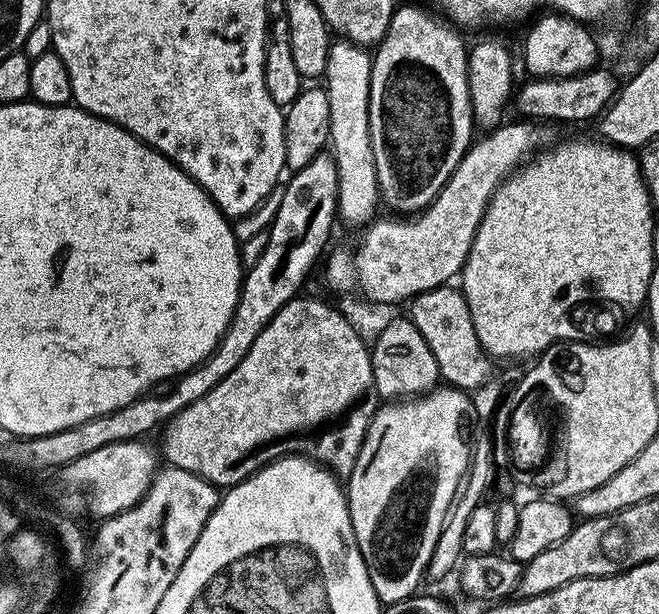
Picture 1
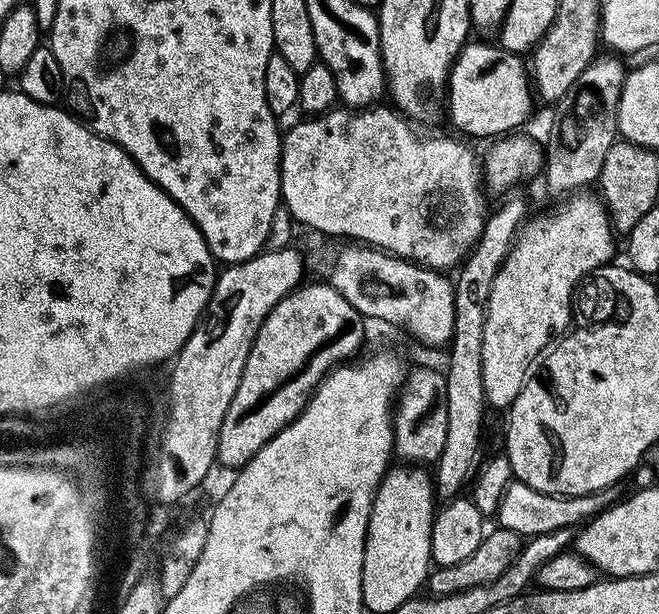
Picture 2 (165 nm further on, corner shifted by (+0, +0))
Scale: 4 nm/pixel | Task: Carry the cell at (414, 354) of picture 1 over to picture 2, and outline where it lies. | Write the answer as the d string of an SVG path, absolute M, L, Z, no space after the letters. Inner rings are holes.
M416 368L407 373L394 401L392 442L397 461L408 466L432 466L446 446L446 382L444 372Z

